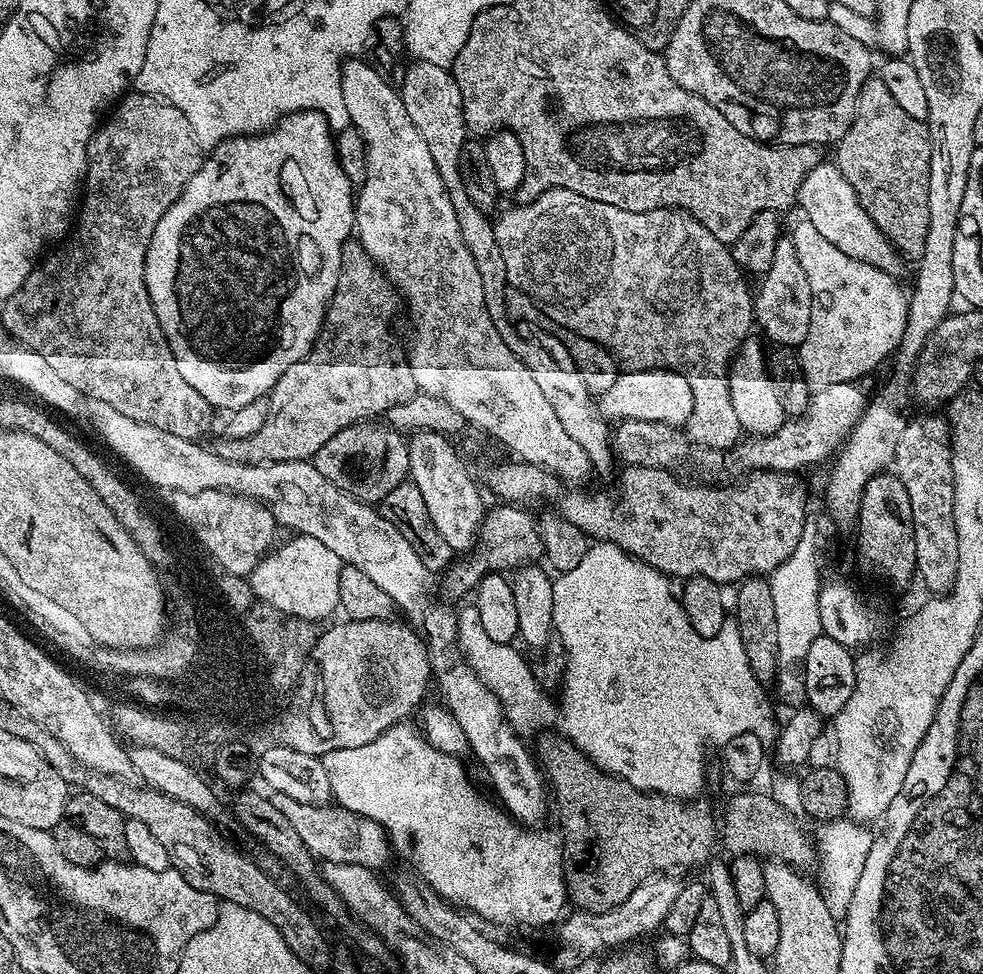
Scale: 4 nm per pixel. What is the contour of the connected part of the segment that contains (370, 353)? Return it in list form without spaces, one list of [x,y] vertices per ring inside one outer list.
[[[348,239],[342,250],[342,266],[338,274],[338,286],[334,286],[334,294],[328,303],[320,332],[312,343],[312,349],[301,360],[294,362],[294,366],[290,366],[290,370],[286,370],[286,374],[282,374],[282,378],[278,378],[275,388],[270,393],[268,417],[262,426],[262,430],[258,430],[258,434],[254,434],[250,438],[238,438],[237,440],[220,438],[220,441],[214,444],[214,451],[222,458],[226,458],[226,462],[238,462],[239,464],[269,464],[270,462],[294,462],[295,460],[311,461],[318,454],[318,450],[322,450],[322,446],[326,446],[326,442],[330,442],[330,438],[334,438],[334,434],[338,434],[338,430],[349,428],[351,424],[368,422],[373,418],[383,417],[394,406],[405,404],[408,399],[417,395],[418,389],[414,382],[414,370],[410,370],[405,345],[400,345],[399,338],[392,333],[392,315],[396,312],[396,300],[398,304],[396,289],[384,277],[384,271],[372,261],[370,254],[366,254],[366,250],[360,245],[359,239]]]

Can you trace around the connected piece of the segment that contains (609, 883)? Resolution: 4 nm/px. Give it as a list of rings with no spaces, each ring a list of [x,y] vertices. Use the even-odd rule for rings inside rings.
[[[545,731],[540,738],[534,752],[550,785],[551,795],[552,792],[556,795],[555,808],[563,809],[568,836],[568,880],[579,911],[595,908],[597,912],[605,912],[626,902],[626,898],[630,898],[632,891],[646,878],[669,870],[680,870],[676,868],[688,868],[691,864],[704,866],[713,859],[716,816],[704,798],[689,802],[674,796],[660,796],[656,792],[643,792],[641,788],[630,786],[630,782],[602,771],[587,754],[555,731]]]

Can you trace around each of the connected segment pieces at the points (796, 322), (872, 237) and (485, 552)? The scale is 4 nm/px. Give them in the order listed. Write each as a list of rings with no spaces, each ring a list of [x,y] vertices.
[[[781,235],[777,248],[774,249],[774,263],[759,281],[760,289],[754,292],[754,320],[776,346],[798,346],[806,342],[806,334],[810,334],[810,310],[812,309],[812,291],[810,278],[806,278],[806,270],[802,270],[802,262],[798,262],[798,250],[794,250],[791,235]]]
[[[822,162],[814,170],[810,170],[806,182],[802,182],[800,187],[798,208],[804,211],[803,219],[810,221],[814,230],[818,230],[822,238],[826,238],[826,242],[838,246],[842,254],[858,262],[866,262],[891,276],[901,275],[900,271],[903,270],[905,261],[896,247],[888,243],[884,231],[872,221],[868,211],[860,205],[858,194],[854,194],[854,186],[850,186],[850,182],[842,178],[835,163]]]
[[[503,502],[495,506],[497,508],[493,512],[491,509],[480,524],[480,534],[476,537],[474,550],[457,559],[443,577],[445,586],[456,596],[464,596],[467,592],[469,595],[488,572],[504,574],[525,564],[536,564],[543,557],[544,543],[540,537],[537,517],[532,517],[528,513],[531,511],[524,506]]]

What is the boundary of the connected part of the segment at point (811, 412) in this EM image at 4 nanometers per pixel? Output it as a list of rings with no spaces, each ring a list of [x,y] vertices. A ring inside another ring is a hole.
[[[847,380],[841,384],[829,384],[823,390],[811,397],[807,412],[801,416],[785,419],[783,426],[770,436],[752,436],[741,439],[730,455],[722,452],[705,450],[692,443],[680,428],[671,428],[658,422],[638,422],[637,420],[622,420],[615,425],[611,433],[611,446],[615,452],[615,459],[633,468],[662,468],[681,478],[687,478],[692,482],[703,482],[715,485],[729,479],[728,475],[735,470],[736,464],[744,471],[744,474],[753,472],[791,472],[797,473],[800,469],[808,468],[811,464],[820,464],[831,461],[833,457],[844,447],[849,434],[854,430],[856,423],[862,418],[864,408],[867,407],[870,396],[864,393],[863,383]]]

